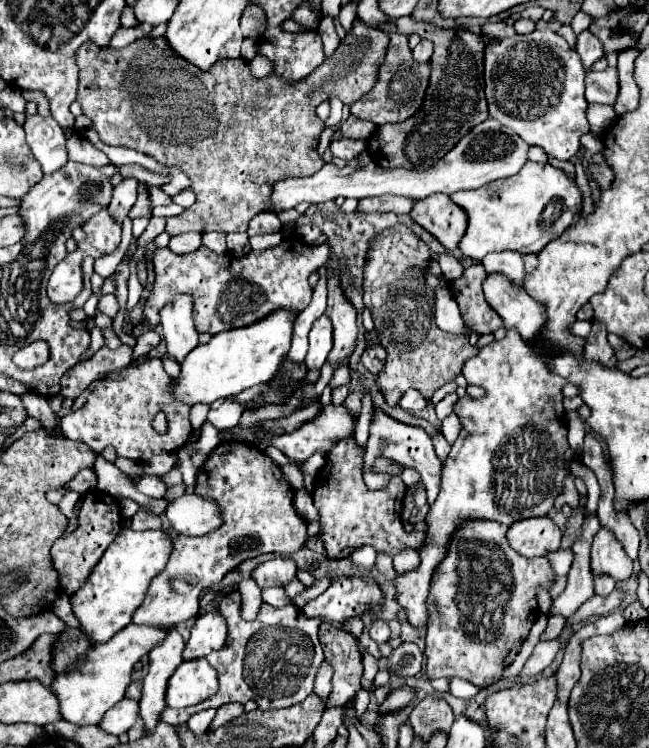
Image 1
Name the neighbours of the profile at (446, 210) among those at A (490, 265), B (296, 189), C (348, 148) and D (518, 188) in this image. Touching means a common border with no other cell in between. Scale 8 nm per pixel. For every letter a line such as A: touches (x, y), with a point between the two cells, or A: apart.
A: apart
B: touches (432, 194)
C: apart
D: touches (466, 217)

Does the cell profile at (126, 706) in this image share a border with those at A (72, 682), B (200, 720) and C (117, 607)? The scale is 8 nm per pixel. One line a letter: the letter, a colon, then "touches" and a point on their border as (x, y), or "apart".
A: touches (109, 709)
B: apart
C: apart

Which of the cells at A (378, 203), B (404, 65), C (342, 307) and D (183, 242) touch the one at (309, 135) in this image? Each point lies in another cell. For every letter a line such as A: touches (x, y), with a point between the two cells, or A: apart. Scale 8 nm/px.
A: apart
B: touches (380, 64)
C: apart
D: touches (187, 232)

